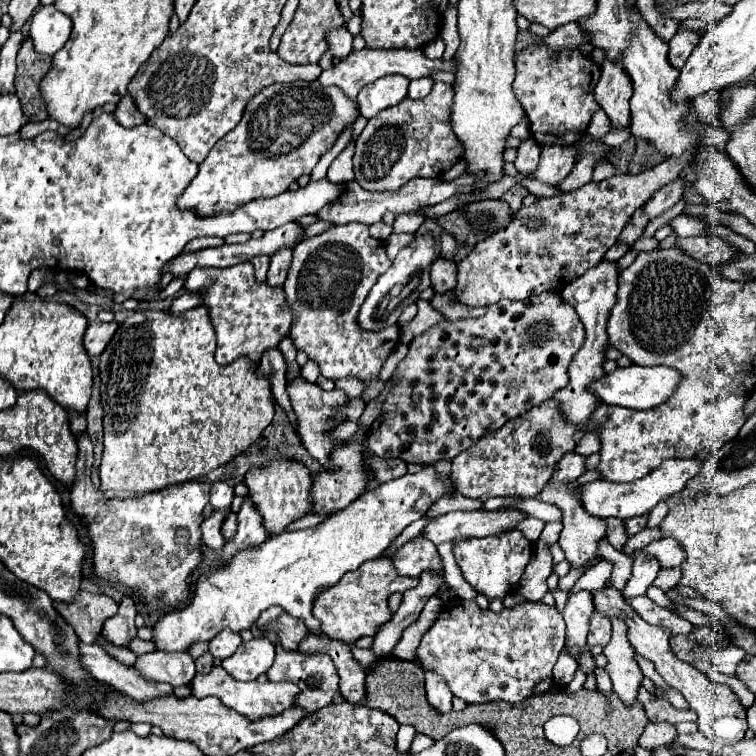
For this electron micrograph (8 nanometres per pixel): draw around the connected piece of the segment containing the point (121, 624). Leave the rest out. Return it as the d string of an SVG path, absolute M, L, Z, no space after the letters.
M123 598L121 604L119 604L119 612L109 618L103 626L103 632L101 636L113 644L113 646L119 646L119 648L127 648L129 642L137 636L137 626L135 626L135 604L131 598Z

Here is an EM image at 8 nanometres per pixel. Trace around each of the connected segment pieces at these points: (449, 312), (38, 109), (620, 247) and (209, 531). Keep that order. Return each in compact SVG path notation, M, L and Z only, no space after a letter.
M453 292L441 294L441 296L433 296L431 306L435 310L439 310L447 320L461 320L461 318L479 318L487 312L487 308L471 308L465 304L459 304L453 298Z
M29 36L23 38L19 54L17 54L15 90L17 90L17 98L23 106L23 114L31 122L39 122L39 120L47 118L45 102L41 100L41 92L39 92L39 84L45 78L45 74L49 72L51 62L53 62L51 56L41 56L35 52Z
M616 242L604 255L603 259L608 261L618 261L630 250L630 246Z
M221 508L215 510L209 518L205 518L205 522L201 524L201 532L203 532L203 544L211 550L221 550L225 544L225 538L221 536L221 520L225 520L225 516L231 512L229 508Z

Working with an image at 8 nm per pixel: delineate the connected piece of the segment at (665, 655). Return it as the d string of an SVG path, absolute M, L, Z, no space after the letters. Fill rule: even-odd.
M607 588L605 592L603 590L597 590L593 592L593 598L595 598L595 608L607 616L619 616L627 622L629 626L629 642L635 650L635 654L651 660L655 664L655 670L661 674L661 678L675 690L679 690L683 694L683 698L687 700L689 704L689 710L693 710L699 718L697 718L697 726L699 730L719 742L719 744L735 744L739 742L743 736L745 736L745 730L747 730L747 720L745 720L745 710L741 708L739 700L735 698L735 694L731 692L729 686L717 686L713 684L703 672L699 672L695 666L687 664L687 662L681 662L673 652L671 652L671 646L669 646L669 638L671 634L667 632L667 628L657 628L657 626L651 626L651 624L645 624L645 620L641 620L631 608L629 604L623 600L623 594L615 588ZM729 710L743 710L743 718L739 716L739 712L729 712Z

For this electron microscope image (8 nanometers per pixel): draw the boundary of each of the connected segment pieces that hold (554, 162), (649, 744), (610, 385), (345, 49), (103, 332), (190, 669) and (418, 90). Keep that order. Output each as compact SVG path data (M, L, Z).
M543 146L541 148L541 162L535 172L535 180L545 184L555 184L567 176L575 163L578 153L576 146Z
M659 722L659 724L647 724L643 734L639 736L639 746L647 750L655 750L659 746L669 746L673 744L677 736L675 724L669 722Z
M627 366L627 368L617 368L615 372L605 374L603 378L591 382L589 392L595 394L603 404L611 404L611 406L623 406L623 408L631 408L631 410L649 410L655 408L659 404L663 404L673 390L679 384L681 374L673 368L667 366Z
M345 26L333 28L333 32L329 32L329 52L333 56L345 58L353 50L351 44L353 44L353 36Z
M97 320L97 322L89 324L83 344L85 344L85 350L89 352L91 358L99 356L105 350L105 346L109 344L109 340L117 332L117 328L119 328L119 322L99 322Z
M151 652L139 656L135 668L149 680L173 686L189 684L195 676L193 658L187 652Z
M417 78L409 84L409 98L425 98L431 92L433 80L431 78Z

